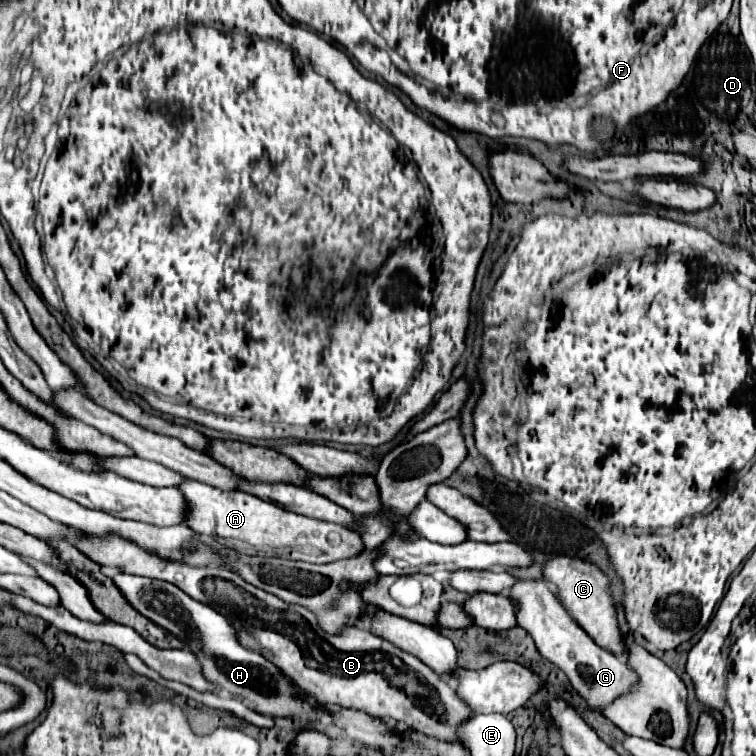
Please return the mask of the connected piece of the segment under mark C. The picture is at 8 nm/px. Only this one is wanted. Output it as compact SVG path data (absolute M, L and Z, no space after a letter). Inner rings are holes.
M558 556L552 562L546 562L544 580L558 586L558 596L562 598L562 604L570 610L572 618L588 632L588 636L600 648L610 650L614 656L626 656L624 634L622 634L620 624L618 624L614 598L612 598L612 588L610 588L612 582L598 566L594 566L590 562L584 562L584 560L578 560L578 558Z

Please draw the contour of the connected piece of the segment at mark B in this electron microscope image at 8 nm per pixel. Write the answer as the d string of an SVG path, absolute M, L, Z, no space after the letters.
M78 530L78 540L74 544L100 566L172 582L180 590L188 592L188 596L194 600L208 604L224 616L230 616L230 622L238 632L236 640L242 646L252 648L264 658L272 660L272 664L276 664L282 674L292 680L292 684L318 702L360 708L372 716L406 722L418 734L458 744L458 728L474 716L472 708L464 704L464 700L442 676L438 676L438 686L434 688L426 682L422 672L416 672L408 666L422 664L416 656L356 626L344 630L340 636L320 632L312 612L294 604L286 604L284 600L254 588L224 568L190 566L178 560L166 560L156 552L148 552L136 542L124 540L120 536L90 536Z

